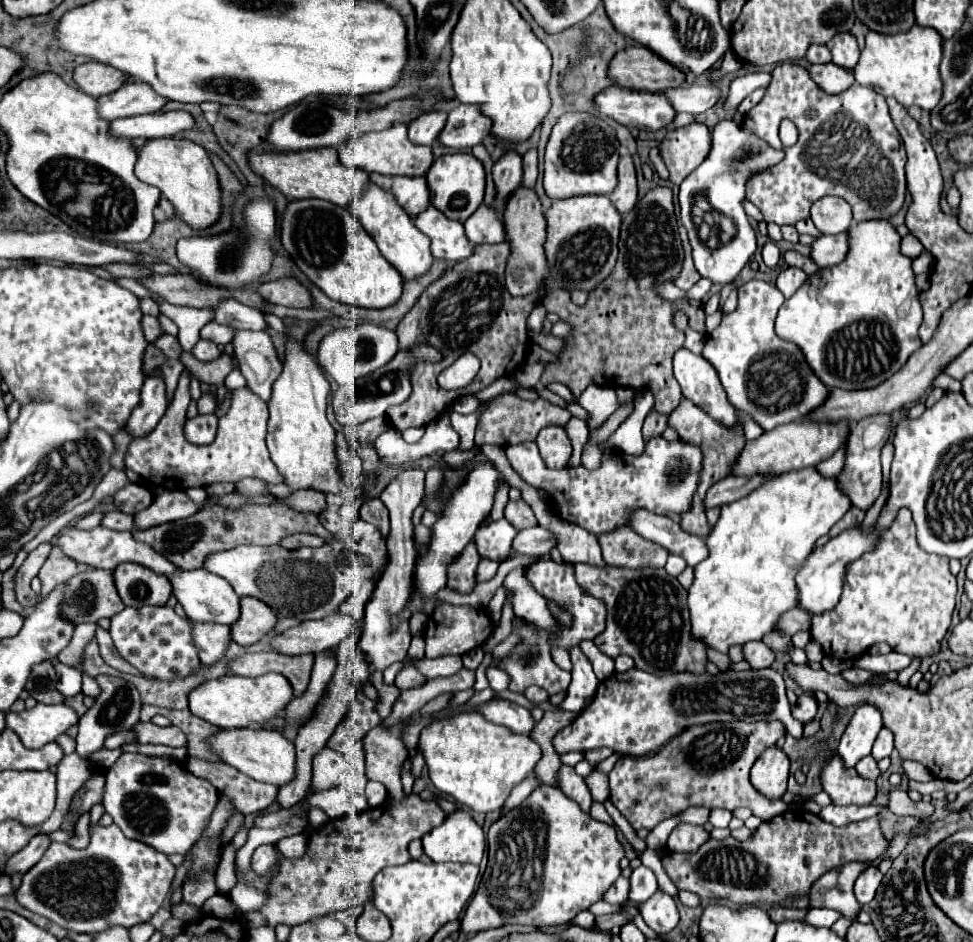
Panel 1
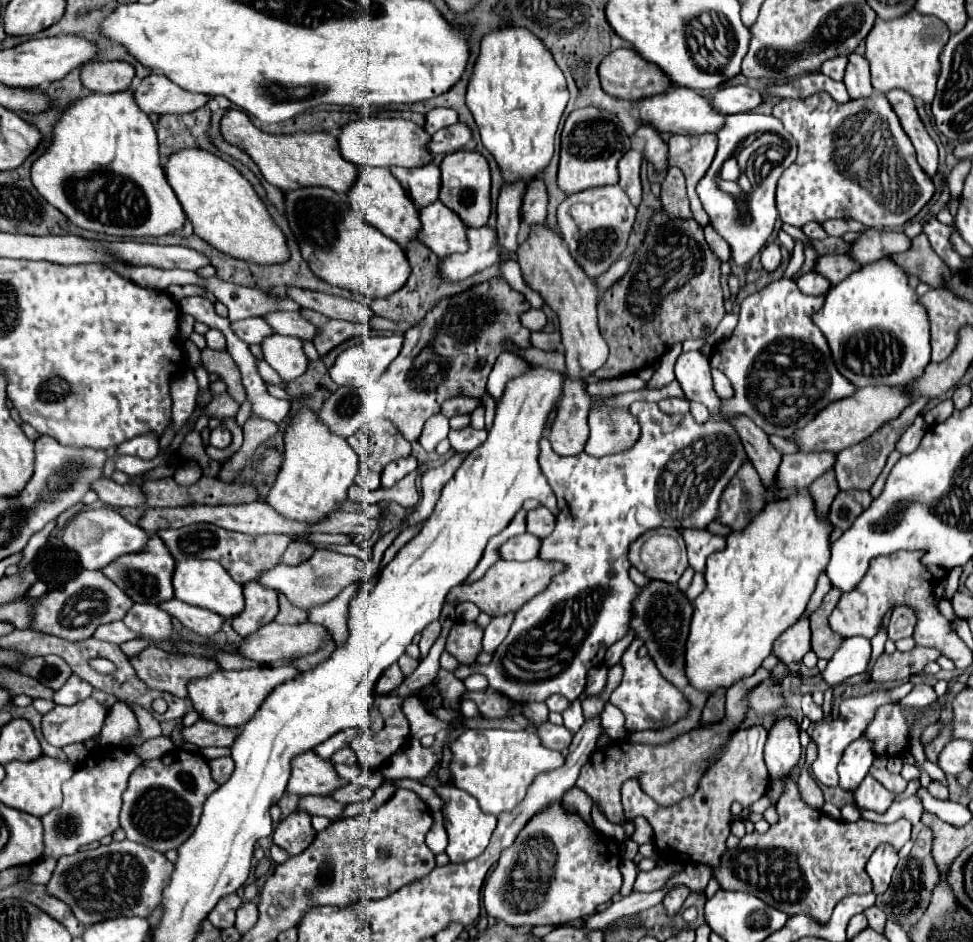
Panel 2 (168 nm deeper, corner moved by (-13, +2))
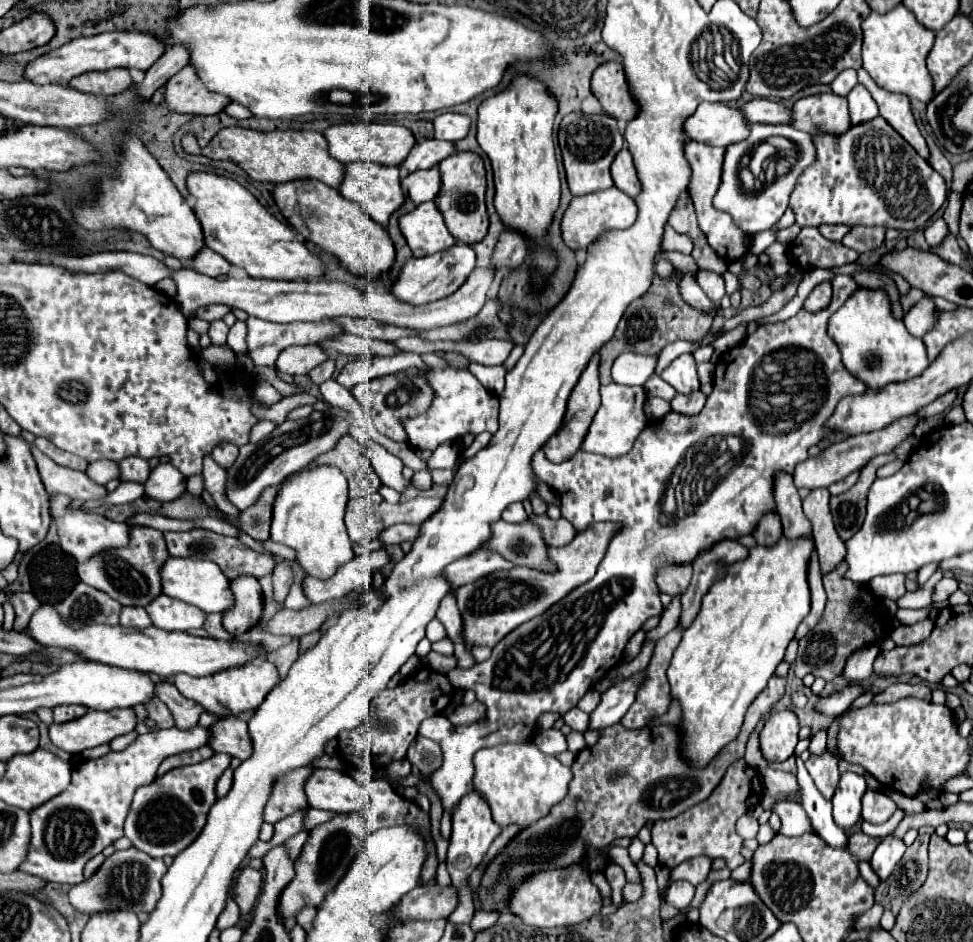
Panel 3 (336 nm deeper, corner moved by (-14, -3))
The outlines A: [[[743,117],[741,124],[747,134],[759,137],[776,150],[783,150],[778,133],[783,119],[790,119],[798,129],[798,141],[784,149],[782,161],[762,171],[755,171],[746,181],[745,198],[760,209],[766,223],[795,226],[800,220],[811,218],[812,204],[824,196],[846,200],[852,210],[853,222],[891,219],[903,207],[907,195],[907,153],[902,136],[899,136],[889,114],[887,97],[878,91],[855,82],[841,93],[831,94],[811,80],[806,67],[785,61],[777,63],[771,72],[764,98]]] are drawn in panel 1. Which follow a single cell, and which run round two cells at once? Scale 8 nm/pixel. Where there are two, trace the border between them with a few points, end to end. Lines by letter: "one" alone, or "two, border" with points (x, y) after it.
A: one

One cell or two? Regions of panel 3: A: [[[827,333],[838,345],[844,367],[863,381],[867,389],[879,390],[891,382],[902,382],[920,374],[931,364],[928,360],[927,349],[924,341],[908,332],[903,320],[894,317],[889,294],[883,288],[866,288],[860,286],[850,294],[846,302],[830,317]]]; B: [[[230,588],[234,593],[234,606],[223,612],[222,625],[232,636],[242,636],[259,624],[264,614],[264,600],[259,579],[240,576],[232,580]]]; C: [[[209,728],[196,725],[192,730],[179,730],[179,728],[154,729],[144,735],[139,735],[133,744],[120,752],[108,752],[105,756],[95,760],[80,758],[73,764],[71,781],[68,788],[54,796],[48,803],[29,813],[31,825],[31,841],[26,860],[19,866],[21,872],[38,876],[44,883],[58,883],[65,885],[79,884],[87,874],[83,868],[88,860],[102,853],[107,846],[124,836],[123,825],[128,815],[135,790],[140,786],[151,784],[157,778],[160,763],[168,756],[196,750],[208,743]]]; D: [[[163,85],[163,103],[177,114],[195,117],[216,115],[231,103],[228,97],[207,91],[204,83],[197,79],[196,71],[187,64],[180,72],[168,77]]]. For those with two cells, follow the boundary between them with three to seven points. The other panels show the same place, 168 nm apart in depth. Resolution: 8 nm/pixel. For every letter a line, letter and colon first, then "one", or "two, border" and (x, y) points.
A: one
B: one
C: one
D: one

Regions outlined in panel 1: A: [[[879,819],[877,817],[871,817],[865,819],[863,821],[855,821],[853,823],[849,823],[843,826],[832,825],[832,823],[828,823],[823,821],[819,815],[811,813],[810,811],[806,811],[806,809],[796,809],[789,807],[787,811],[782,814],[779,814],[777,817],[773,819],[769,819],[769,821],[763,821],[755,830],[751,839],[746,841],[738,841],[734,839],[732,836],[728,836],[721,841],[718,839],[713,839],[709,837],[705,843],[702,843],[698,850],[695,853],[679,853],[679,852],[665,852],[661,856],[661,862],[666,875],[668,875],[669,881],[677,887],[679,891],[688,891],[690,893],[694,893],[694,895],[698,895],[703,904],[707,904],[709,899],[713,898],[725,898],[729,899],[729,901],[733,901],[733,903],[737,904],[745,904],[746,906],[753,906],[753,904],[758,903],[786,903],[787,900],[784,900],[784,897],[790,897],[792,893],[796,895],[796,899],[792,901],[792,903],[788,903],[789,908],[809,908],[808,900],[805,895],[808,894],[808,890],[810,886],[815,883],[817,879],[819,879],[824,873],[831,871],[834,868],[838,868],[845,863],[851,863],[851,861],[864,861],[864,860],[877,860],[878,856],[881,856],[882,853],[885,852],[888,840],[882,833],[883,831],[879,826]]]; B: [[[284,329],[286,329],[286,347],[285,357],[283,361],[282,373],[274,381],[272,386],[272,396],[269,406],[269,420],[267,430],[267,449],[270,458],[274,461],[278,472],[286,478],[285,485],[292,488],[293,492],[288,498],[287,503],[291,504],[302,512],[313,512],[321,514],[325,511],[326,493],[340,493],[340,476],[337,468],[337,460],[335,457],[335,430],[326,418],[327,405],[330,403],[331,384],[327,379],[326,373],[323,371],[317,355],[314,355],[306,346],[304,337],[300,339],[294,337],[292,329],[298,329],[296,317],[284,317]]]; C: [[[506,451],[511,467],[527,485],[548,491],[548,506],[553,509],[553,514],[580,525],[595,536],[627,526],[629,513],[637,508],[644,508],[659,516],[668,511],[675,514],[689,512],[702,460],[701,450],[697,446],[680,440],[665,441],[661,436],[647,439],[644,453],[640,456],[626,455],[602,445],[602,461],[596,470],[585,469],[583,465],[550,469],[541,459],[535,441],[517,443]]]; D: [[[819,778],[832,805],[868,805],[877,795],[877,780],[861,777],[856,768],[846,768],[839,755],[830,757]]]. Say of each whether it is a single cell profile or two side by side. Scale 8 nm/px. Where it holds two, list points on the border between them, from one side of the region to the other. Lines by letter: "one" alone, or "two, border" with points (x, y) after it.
A: one
B: two, border (293, 491), (300, 488), (310, 488), (325, 493)
C: one
D: one

